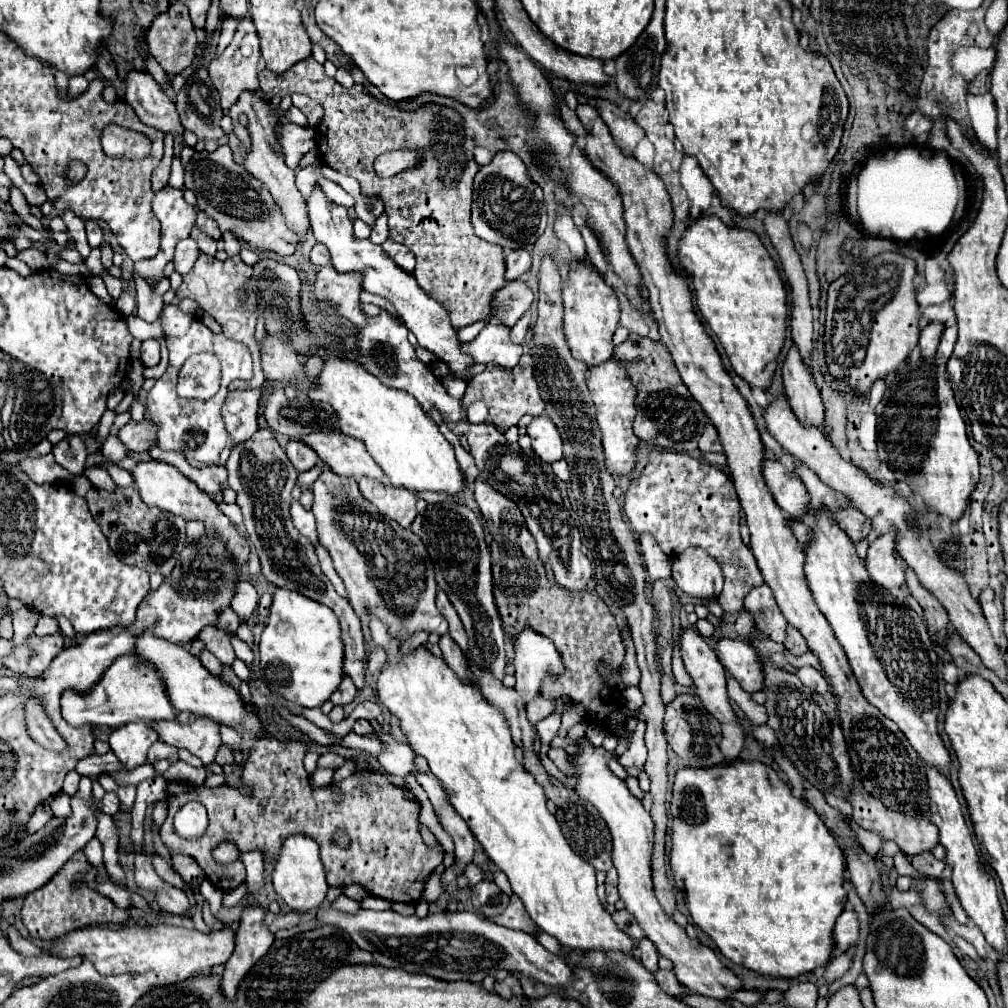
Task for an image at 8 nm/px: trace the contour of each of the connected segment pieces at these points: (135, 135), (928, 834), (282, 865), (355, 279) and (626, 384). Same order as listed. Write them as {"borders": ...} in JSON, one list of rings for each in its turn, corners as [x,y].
{"borders":[[[[107,124],[103,128],[101,144],[107,156],[131,162],[145,160],[151,152],[151,140],[147,140],[147,136],[119,124]]],[[[859,784],[855,786],[855,798],[851,800],[853,804],[853,820],[863,826],[865,830],[871,830],[875,834],[879,834],[883,838],[883,842],[893,840],[901,852],[905,852],[907,856],[915,856],[915,854],[923,854],[923,852],[931,852],[937,844],[939,844],[939,836],[935,826],[929,820],[909,820],[903,814],[897,814],[893,810],[887,810],[881,800],[875,800],[873,796],[869,796]]],[[[303,834],[289,836],[287,844],[283,844],[279,860],[275,862],[273,888],[289,908],[301,914],[309,910],[317,910],[321,906],[321,896],[327,896],[327,890],[329,890],[325,868],[319,860],[319,844],[315,844],[309,836],[303,836]]],[[[333,266],[321,268],[315,280],[315,296],[319,302],[335,310],[335,314],[351,320],[355,326],[365,326],[367,316],[359,308],[359,274],[337,272]]],[[[609,358],[607,362],[593,366],[587,370],[587,386],[591,390],[595,408],[597,408],[597,424],[601,428],[601,442],[605,450],[605,464],[613,472],[613,476],[629,474],[635,466],[633,450],[639,442],[631,430],[631,422],[635,418],[635,388],[631,386],[631,380],[625,370],[625,362],[619,358]]]]}

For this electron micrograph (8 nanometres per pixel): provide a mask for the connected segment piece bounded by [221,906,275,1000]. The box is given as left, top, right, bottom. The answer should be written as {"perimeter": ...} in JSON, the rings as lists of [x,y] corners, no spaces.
{"perimeter":[[[247,906],[241,916],[241,924],[237,928],[237,946],[235,954],[227,960],[225,972],[221,976],[221,994],[233,1000],[239,992],[239,984],[249,974],[249,970],[257,964],[259,958],[267,954],[275,936],[269,928],[263,926],[263,910],[255,906]]]}

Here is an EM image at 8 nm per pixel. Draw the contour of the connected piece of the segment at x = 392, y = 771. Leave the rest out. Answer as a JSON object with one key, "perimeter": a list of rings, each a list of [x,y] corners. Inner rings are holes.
{"perimeter":[[[379,734],[379,738],[387,746],[387,750],[379,756],[379,764],[381,764],[383,772],[389,776],[397,776],[397,778],[403,778],[405,774],[409,774],[413,770],[411,748],[409,746],[401,748],[401,744],[397,740],[393,740],[391,734]]]}

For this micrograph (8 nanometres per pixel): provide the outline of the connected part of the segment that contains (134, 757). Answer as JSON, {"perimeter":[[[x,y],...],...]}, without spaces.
{"perimeter":[[[139,720],[113,730],[109,746],[117,754],[117,758],[127,766],[127,770],[133,770],[135,766],[147,762],[147,750],[157,738],[159,736],[153,730],[153,722]]]}

